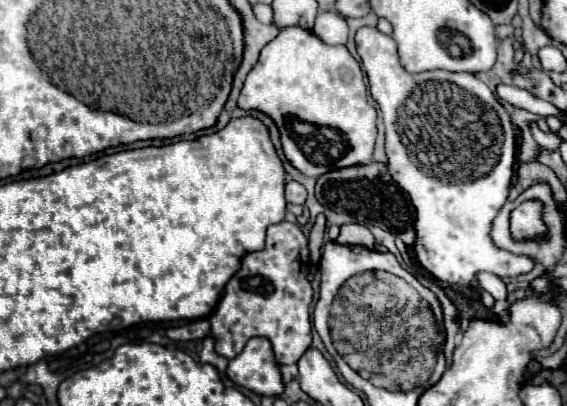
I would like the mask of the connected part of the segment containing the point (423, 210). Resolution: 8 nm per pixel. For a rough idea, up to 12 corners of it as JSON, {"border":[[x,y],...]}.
{"border":[[356,48],[384,116],[416,260],[440,282],[516,278],[494,246],[516,130],[474,74]]}

